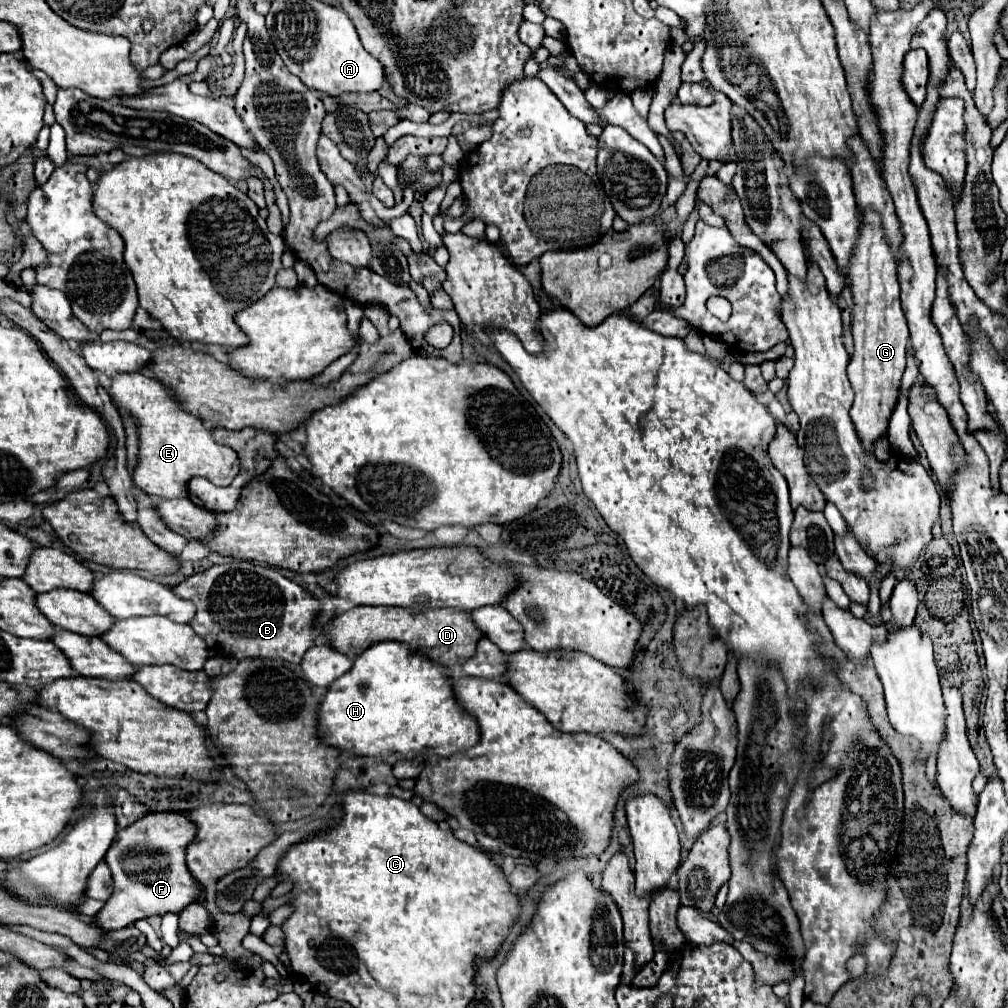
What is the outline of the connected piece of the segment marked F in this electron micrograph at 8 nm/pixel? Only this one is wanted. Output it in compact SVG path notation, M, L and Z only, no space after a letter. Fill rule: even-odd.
M172 811L146 813L130 827L120 829L106 853L106 863L114 875L114 893L94 917L96 923L106 931L116 931L138 919L166 913L178 915L190 903L198 901L202 889L190 871L186 871L186 847L190 845L190 839L194 839L194 823L190 823L186 815ZM152 861L164 863L160 863L160 867L154 865L152 869Z

